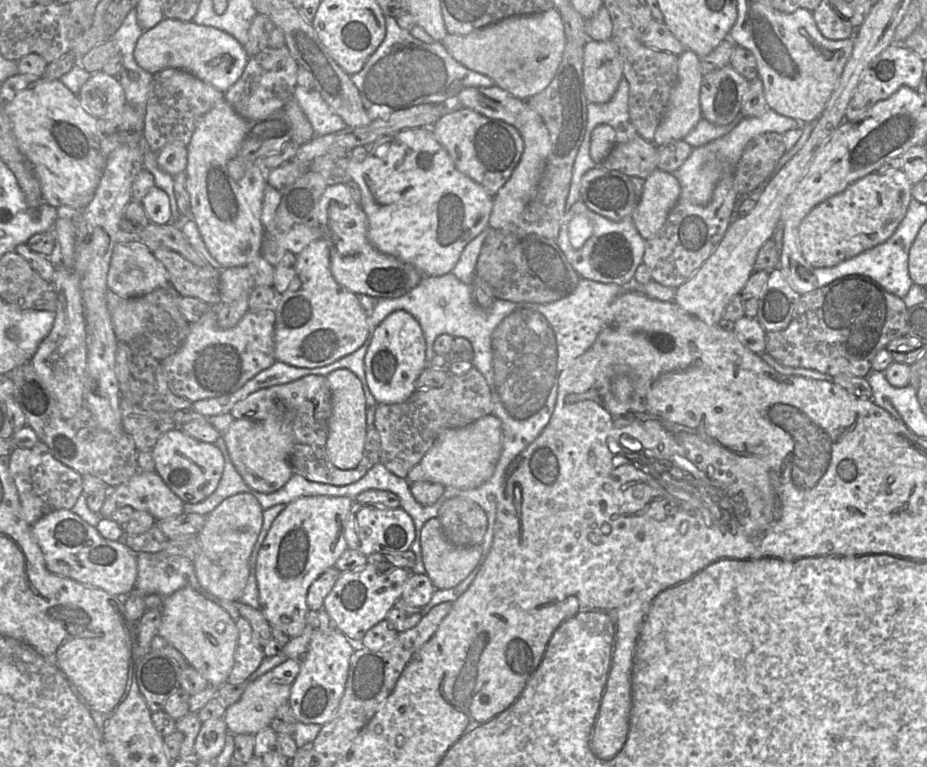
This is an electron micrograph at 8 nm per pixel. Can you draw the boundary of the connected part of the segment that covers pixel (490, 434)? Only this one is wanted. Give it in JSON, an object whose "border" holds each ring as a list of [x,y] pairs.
{"border":[[[493,415],[484,416],[463,428],[442,431],[421,461],[407,474],[411,484],[417,481],[438,483],[445,488],[469,490],[481,486],[492,476],[502,449],[502,422]]]}

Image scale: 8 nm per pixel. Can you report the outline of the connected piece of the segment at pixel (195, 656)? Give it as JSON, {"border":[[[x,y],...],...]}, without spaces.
{"border":[[[186,587],[163,598],[157,636],[177,649],[208,685],[219,687],[227,681],[234,665],[239,631],[230,614],[201,593]]]}

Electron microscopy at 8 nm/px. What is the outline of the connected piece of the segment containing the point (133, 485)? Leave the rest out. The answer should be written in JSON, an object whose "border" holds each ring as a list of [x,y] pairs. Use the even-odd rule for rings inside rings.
{"border":[[[138,471],[125,483],[110,489],[98,512],[102,518],[110,517],[115,510],[124,506],[148,512],[157,522],[184,512],[185,503],[155,471]]]}

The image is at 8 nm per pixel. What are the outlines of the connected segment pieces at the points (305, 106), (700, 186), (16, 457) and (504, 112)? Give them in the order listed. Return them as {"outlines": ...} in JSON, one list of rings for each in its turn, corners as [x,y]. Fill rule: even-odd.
{"outlines":[[[[298,85],[294,89],[293,98],[313,126],[316,135],[333,134],[347,128],[343,119],[315,89]]],[[[767,108],[766,111],[759,116],[740,119],[738,124],[722,137],[703,146],[694,148],[689,158],[672,173],[679,180],[681,185],[682,200],[698,205],[707,204],[712,197],[715,185],[720,179],[724,169],[734,168],[739,161],[743,150],[752,139],[767,132],[783,134],[788,130],[800,128],[802,123],[804,122],[780,115]]],[[[42,442],[31,448],[15,448],[6,460],[9,473],[17,488],[23,517],[29,523],[35,523],[55,510],[71,510],[84,495],[83,476],[57,461]]],[[[468,87],[462,89],[455,98],[458,104],[488,118],[501,120],[515,127],[524,142],[524,151],[509,180],[494,195],[493,208],[489,217],[490,229],[499,229],[516,220],[532,200],[546,161],[551,151],[549,131],[536,110],[526,100],[514,97],[497,87]]]]}

